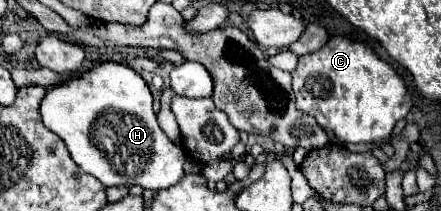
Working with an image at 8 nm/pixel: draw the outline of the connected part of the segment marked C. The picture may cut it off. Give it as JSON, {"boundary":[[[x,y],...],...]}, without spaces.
{"boundary":[[[330,36],[330,40],[320,50],[300,56],[298,66],[292,72],[292,80],[294,80],[292,90],[296,96],[296,108],[304,114],[314,116],[316,122],[326,132],[334,134],[336,138],[348,144],[360,144],[360,142],[380,144],[388,140],[394,124],[402,120],[412,108],[412,98],[406,90],[404,80],[396,74],[396,70],[368,46],[344,36]]]}

